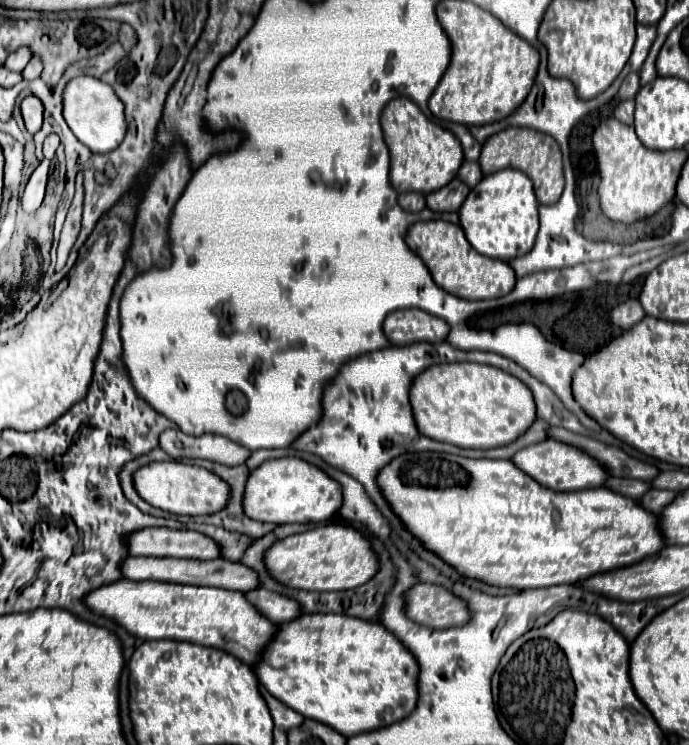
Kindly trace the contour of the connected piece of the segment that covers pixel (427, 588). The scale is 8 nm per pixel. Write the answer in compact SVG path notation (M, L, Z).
M414 584L404 594L406 616L428 628L452 628L470 620L464 600L436 584Z

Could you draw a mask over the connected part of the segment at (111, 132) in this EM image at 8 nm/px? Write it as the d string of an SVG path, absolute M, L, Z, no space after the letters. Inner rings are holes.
M76 76L72 78L62 92L62 114L74 136L88 146L94 154L112 152L124 138L126 122L124 122L124 104L114 94L114 90L98 78L92 76Z

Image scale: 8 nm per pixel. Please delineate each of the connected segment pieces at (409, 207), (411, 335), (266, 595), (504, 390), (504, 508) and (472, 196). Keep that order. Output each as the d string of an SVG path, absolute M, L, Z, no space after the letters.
M400 194L398 196L398 204L406 210L406 212L420 212L426 202L424 202L424 194Z
M394 310L382 326L390 344L404 346L414 342L442 342L448 336L448 324L424 310Z
M256 588L256 590L244 592L244 596L272 624L284 624L284 620L294 620L296 616L300 616L300 608L296 606L296 600L290 600L282 594L276 594L264 588Z
M474 362L430 366L410 388L412 414L422 436L460 448L498 448L516 440L536 420L536 404L526 384L494 366Z
M404 452L396 456L390 464L386 464L384 470L380 470L380 476L376 480L380 482L380 492L384 492L384 498L390 504L392 512L402 520L406 530L422 542L426 550L440 556L446 564L456 568L462 576L482 580L492 586L510 586L518 590L528 590L528 588L546 588L554 584L576 584L594 574L640 562L642 558L656 554L664 546L662 534L658 530L658 518L646 512L644 508L640 508L634 500L628 500L626 496L620 496L616 492L608 492L606 488L590 488L590 490L578 490L578 492L554 492L554 490L542 488L536 480L526 476L522 470L514 468L510 460L472 460L472 458L460 458L460 456L444 454L444 452Z
M504 168L484 176L466 196L458 216L466 240L476 252L506 262L532 250L538 234L538 202L532 182L524 172L514 168Z

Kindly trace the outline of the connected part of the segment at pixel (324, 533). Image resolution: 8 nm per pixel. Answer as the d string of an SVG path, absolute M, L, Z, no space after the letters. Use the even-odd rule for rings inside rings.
M336 524L318 526L288 538L278 540L264 552L264 566L268 574L288 588L298 590L348 590L368 582L378 568L378 560L370 550L370 544L354 528L344 528Z

